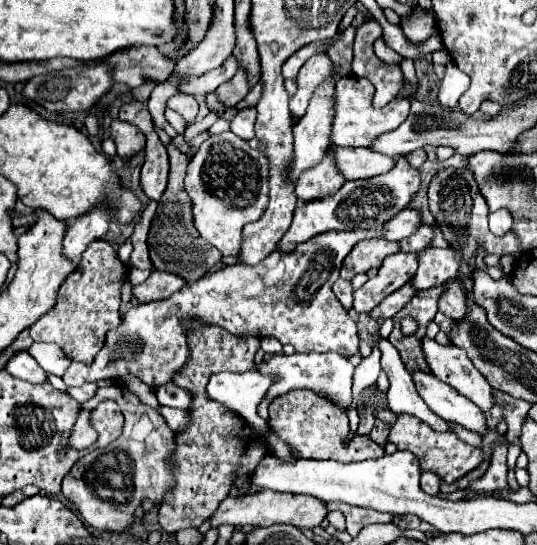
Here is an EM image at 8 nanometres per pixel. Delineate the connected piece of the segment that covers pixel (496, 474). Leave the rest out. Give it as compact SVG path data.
M498 443L494 447L492 453L492 461L490 467L486 471L486 475L478 481L474 481L470 487L472 489L482 489L482 491L502 491L508 489L508 481L506 481L506 449L508 443Z

